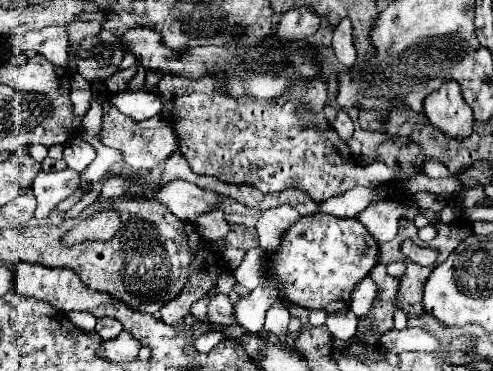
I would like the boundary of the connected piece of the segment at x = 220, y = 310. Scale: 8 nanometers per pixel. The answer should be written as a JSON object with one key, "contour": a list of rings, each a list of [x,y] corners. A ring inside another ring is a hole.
{"contour":[[[217,294],[209,300],[207,306],[207,322],[215,326],[229,326],[231,324],[231,302],[229,296]]]}

